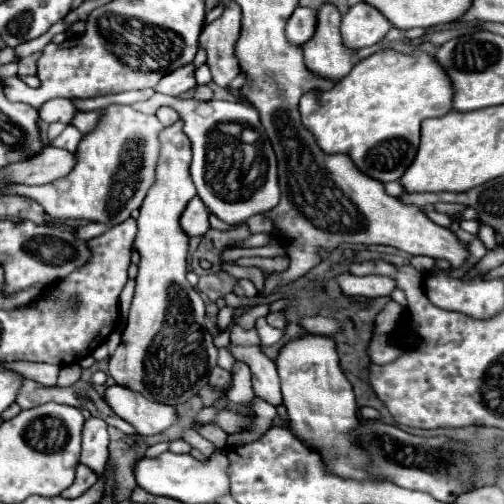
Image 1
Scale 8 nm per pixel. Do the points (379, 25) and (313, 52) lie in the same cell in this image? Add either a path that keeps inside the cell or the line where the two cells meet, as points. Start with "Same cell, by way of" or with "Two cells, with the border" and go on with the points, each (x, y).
Two cells, with the border (341, 16), (341, 34), (344, 43), (349, 48), (358, 51)

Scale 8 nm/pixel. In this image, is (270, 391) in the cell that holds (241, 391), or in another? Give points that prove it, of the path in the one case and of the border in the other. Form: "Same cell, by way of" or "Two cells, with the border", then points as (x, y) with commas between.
Two cells, with the border (236, 362), (244, 362), (250, 368), (251, 382), (252, 387), (254, 388), (255, 396)

